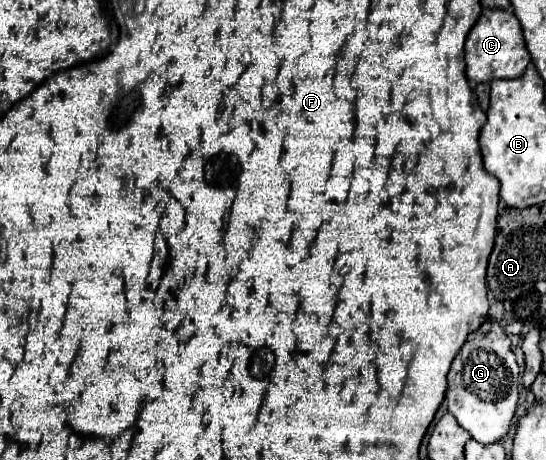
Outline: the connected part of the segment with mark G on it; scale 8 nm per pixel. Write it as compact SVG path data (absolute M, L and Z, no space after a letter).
M489 319L477 331L469 333L465 345L451 363L447 381L447 409L457 423L479 443L501 441L511 427L517 407L519 367L511 351L511 341L497 321Z

